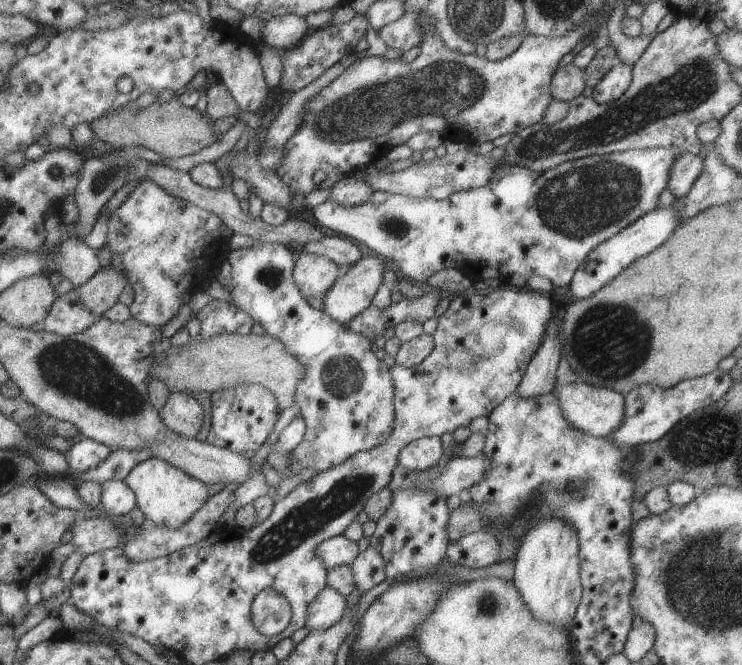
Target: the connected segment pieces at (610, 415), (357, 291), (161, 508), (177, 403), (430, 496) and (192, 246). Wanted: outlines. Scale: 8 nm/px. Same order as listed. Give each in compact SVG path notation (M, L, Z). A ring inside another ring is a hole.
M580 381L571 384L555 384L553 396L559 402L563 418L577 430L594 436L595 438L607 437L609 432L617 430L617 426L623 422L623 410L625 410L624 395L611 389L591 386Z
M367 256L361 257L355 264L351 265L346 270L342 270L335 280L333 286L325 292L325 296L321 298L321 311L329 318L347 324L351 318L357 316L361 310L365 310L367 306L371 306L371 298L379 284L382 284L383 270L385 264L381 261L382 257Z
M149 457L136 464L125 476L124 481L135 495L138 510L145 519L149 519L159 528L177 530L205 504L209 496L208 486L204 482L183 474L181 470L177 470L159 458Z
M170 392L165 406L158 410L163 424L181 436L193 439L203 423L203 408L188 394Z
M395 490L391 492L391 506L379 520L369 537L371 548L375 548L384 562L384 573L387 578L403 576L415 568L425 568L442 562L447 540L447 516L449 508L445 503L446 498L439 498L433 492L421 490Z
M142 180L135 184L125 200L110 213L106 230L109 250L121 255L119 260L127 272L128 283L136 289L136 296L128 306L130 317L158 329L170 321L183 304L181 299L183 292L192 291L193 294L213 279L214 272L217 271L221 262L218 257L220 248L228 241L225 234L221 232L225 228L228 227L212 212L169 196L165 190L161 190L149 180ZM124 228L127 234L120 233Z

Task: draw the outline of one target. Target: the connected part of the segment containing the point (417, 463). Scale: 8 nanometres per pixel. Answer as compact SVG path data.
M421 437L401 448L398 463L407 470L425 470L437 465L443 456L439 437Z

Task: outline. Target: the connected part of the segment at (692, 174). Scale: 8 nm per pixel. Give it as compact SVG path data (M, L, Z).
M680 153L671 168L669 168L669 180L667 180L667 188L675 198L681 198L689 192L689 188L693 186L693 182L703 168L703 160L698 155L691 153Z

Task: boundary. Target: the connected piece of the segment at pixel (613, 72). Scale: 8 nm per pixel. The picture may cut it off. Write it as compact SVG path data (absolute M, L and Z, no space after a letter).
M619 61L610 68L596 83L592 97L597 104L610 103L617 100L627 90L631 82L631 66Z

